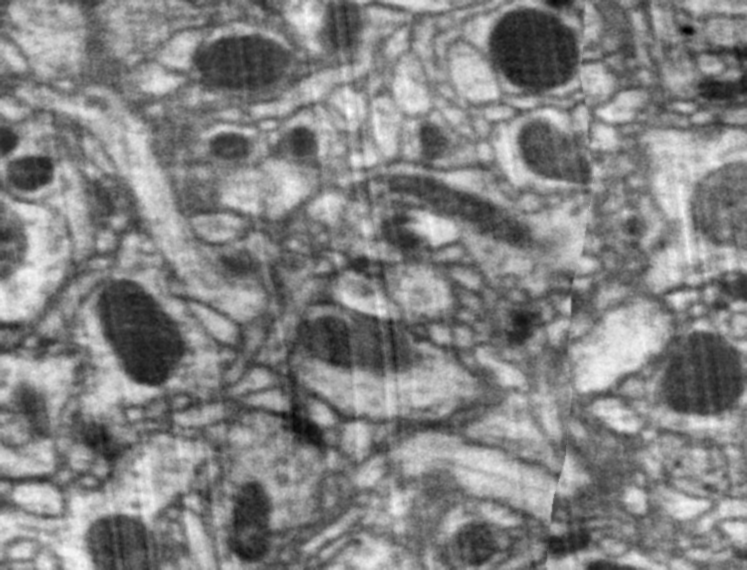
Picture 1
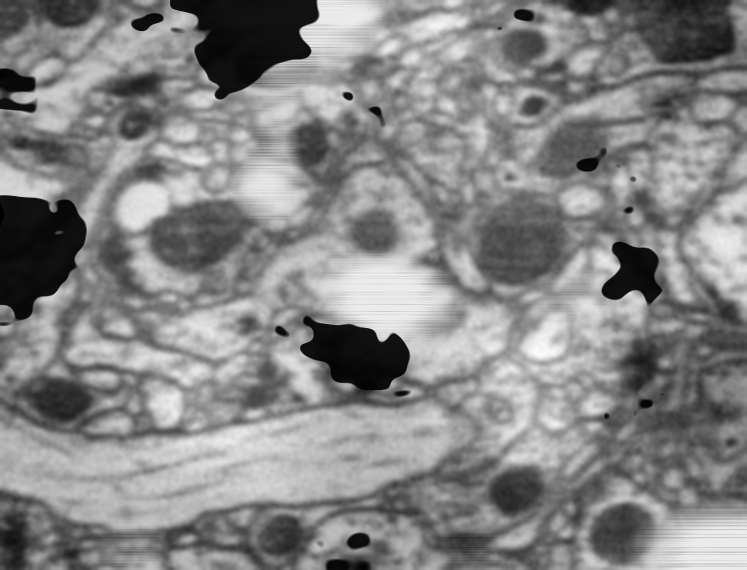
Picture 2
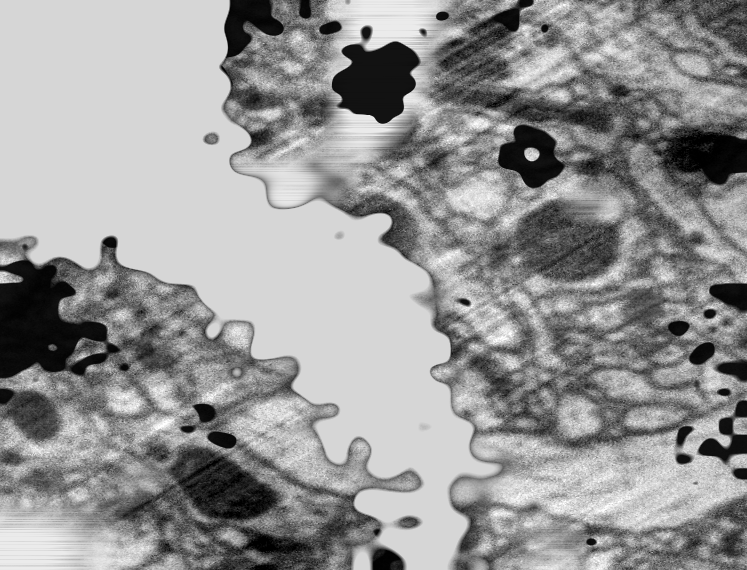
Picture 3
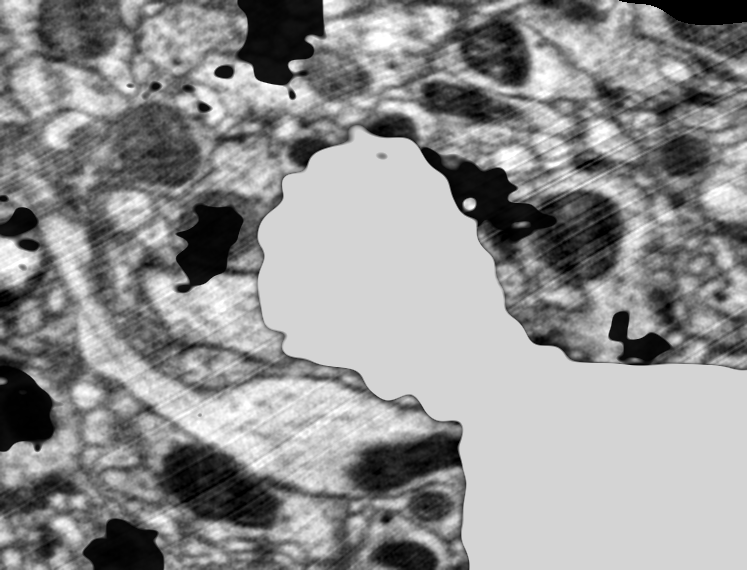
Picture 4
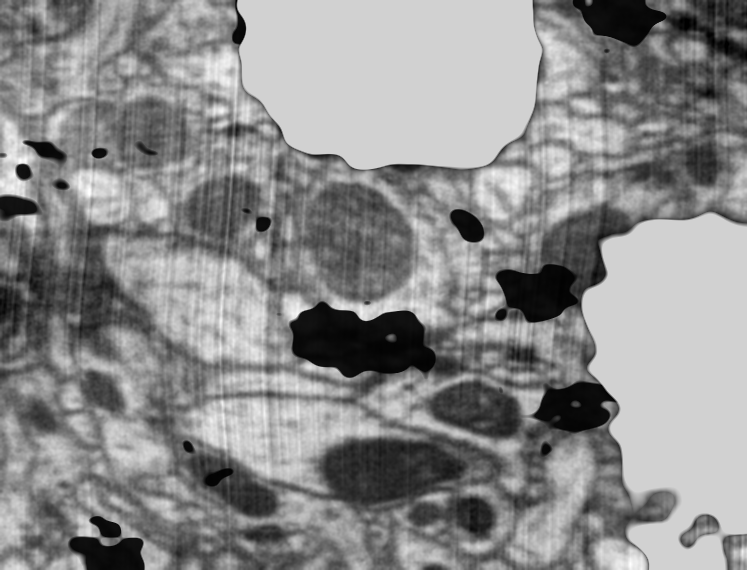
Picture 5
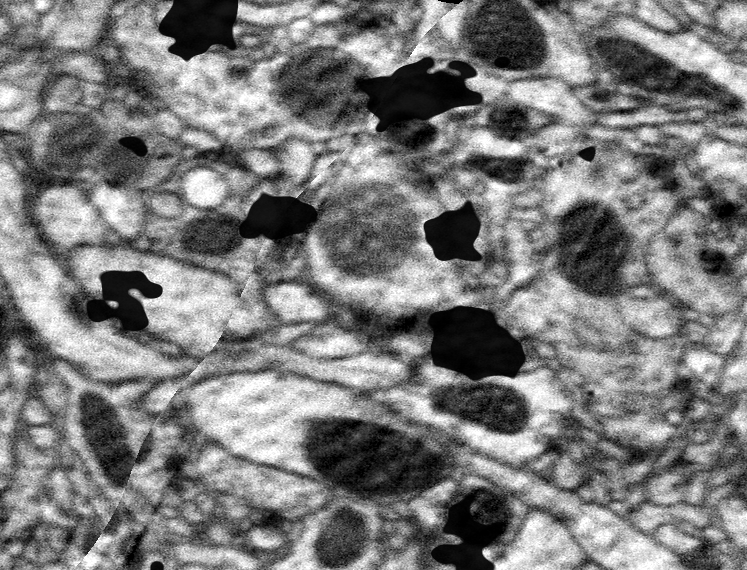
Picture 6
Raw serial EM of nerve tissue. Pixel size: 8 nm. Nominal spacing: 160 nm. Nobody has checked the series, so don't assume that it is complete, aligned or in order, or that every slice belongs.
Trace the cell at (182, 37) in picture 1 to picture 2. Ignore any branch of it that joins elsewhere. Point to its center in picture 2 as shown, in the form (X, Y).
(579, 65)

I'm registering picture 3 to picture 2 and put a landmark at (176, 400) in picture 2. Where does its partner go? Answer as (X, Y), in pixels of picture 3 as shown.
(570, 400)

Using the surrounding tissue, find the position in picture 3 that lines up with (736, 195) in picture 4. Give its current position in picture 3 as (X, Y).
(738, 208)

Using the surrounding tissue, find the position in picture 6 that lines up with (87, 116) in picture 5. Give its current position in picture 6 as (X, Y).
(68, 129)

